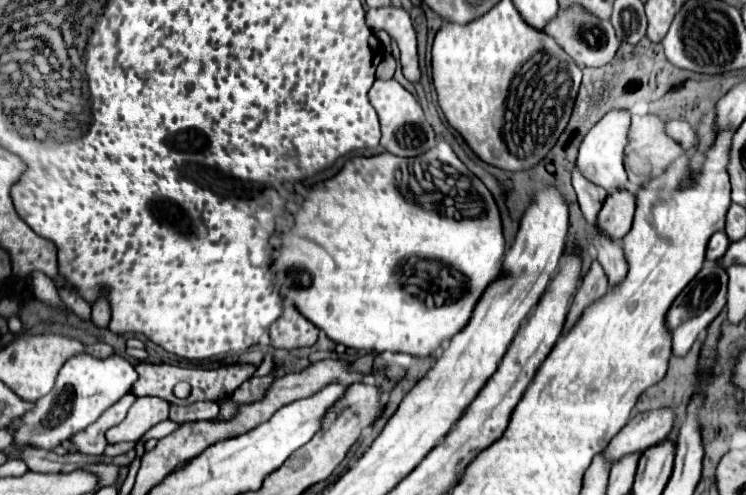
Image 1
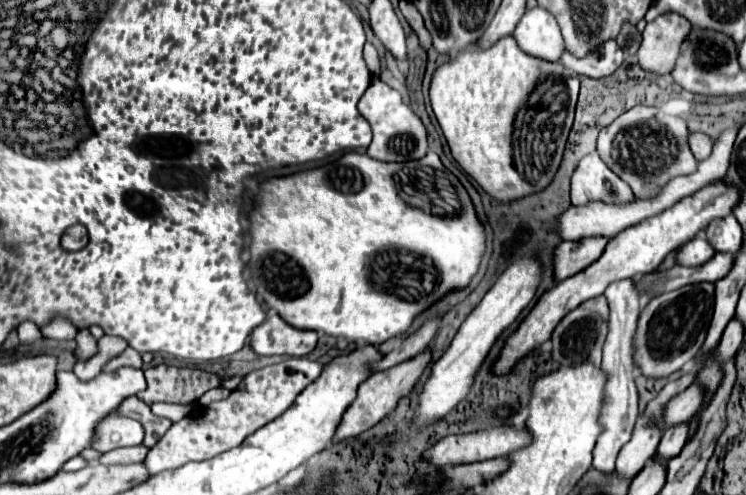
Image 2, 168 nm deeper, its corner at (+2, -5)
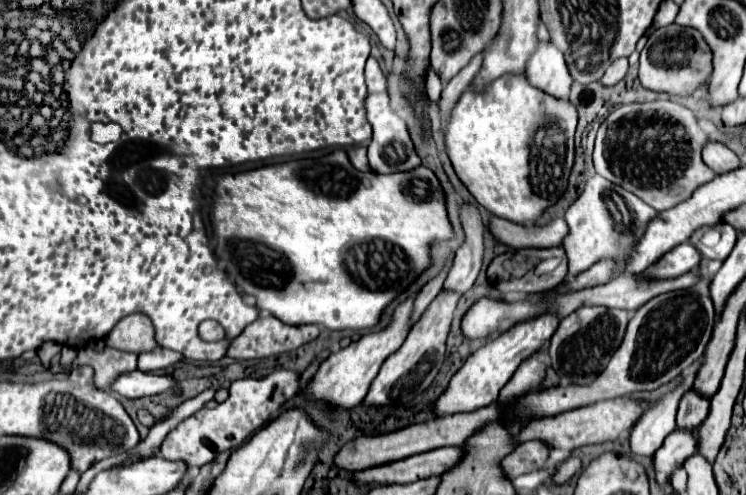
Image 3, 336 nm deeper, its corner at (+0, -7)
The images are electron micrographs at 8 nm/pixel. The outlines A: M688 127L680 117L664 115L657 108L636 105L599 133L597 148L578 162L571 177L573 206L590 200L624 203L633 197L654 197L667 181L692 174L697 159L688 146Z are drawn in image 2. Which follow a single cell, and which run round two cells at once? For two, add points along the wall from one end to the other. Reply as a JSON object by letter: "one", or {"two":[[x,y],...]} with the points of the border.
{"A":{"two":[[595,149],[598,151],[600,158],[629,186],[635,196]]}}

